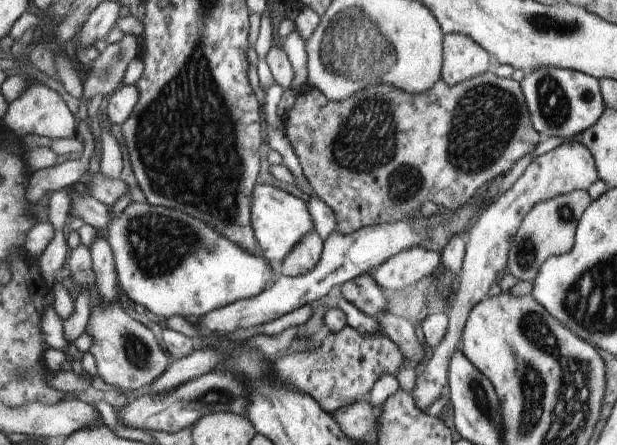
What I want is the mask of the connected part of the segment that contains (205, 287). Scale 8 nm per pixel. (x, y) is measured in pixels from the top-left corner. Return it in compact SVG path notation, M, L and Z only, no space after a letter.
M131 201L120 216L110 220L104 235L112 250L116 279L121 290L134 303L166 319L169 316L185 319L200 317L210 310L257 296L277 278L276 272L261 254L246 251L198 218L161 205Z

